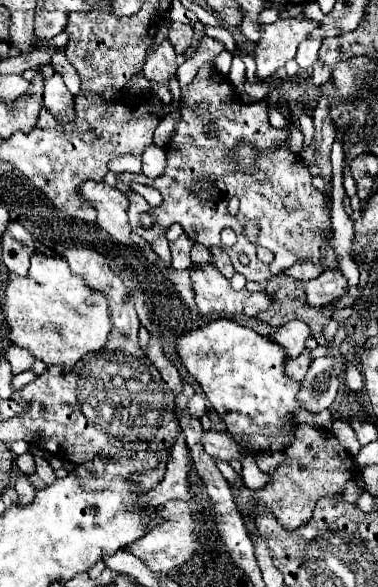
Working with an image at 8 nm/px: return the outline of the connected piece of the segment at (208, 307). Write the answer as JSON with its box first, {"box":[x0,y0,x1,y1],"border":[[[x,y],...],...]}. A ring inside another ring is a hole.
{"box":[191,266,273,318],"border":[[[197,266],[191,270],[195,302],[201,314],[245,314],[257,318],[269,310],[273,296],[267,292],[233,290],[229,280],[215,266]]]}

